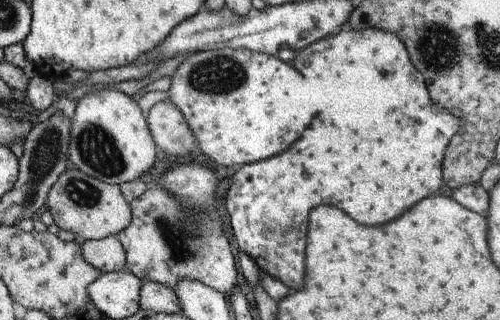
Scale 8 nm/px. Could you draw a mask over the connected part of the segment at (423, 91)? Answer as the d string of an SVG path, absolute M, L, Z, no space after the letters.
M374 27L340 29L297 51L295 57L296 68L300 76L308 78L310 98L316 98L320 112L310 114L312 118L308 120L312 126L306 128L306 136L302 136L290 150L241 167L234 174L226 195L230 226L240 249L261 271L292 290L304 284L307 224L311 208L318 204L338 206L356 222L368 226L380 226L402 216L416 202L440 190L445 150L463 123L452 114L440 116L432 112L424 78L412 66L405 44L393 32Z

